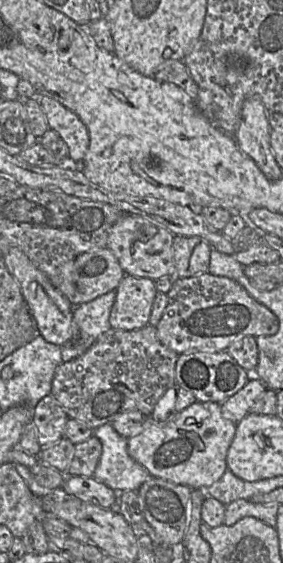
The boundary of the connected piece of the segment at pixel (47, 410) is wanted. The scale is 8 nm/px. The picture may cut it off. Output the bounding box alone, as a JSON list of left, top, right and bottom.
[32,395,69,448]

